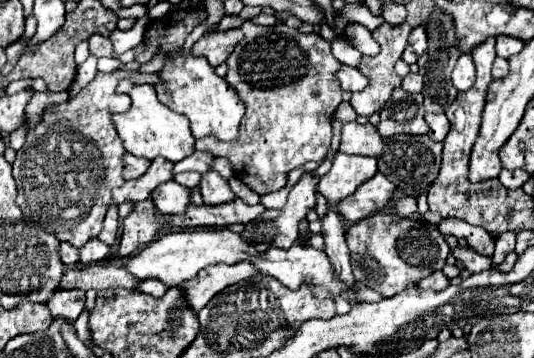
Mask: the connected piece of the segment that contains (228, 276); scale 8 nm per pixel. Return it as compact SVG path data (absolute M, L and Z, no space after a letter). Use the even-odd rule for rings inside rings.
M238 263L238 265L212 265L208 269L202 269L196 279L192 281L184 281L182 285L178 285L184 293L184 299L188 301L188 305L192 305L192 309L198 313L200 309L204 309L204 305L222 289L248 279L252 275L258 275L258 271L250 265L250 263Z

